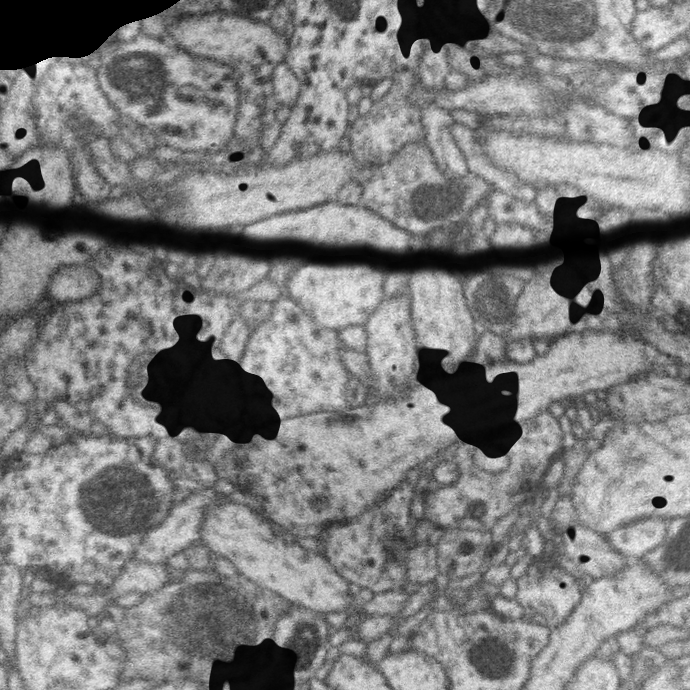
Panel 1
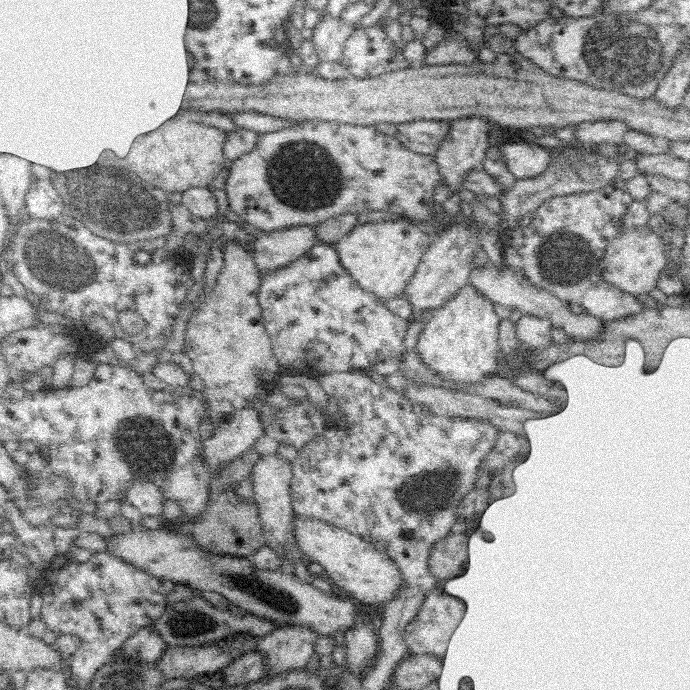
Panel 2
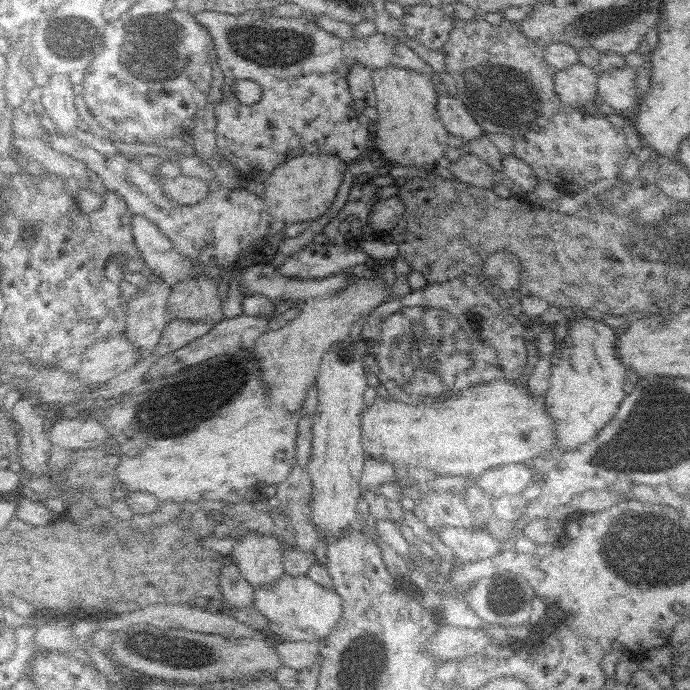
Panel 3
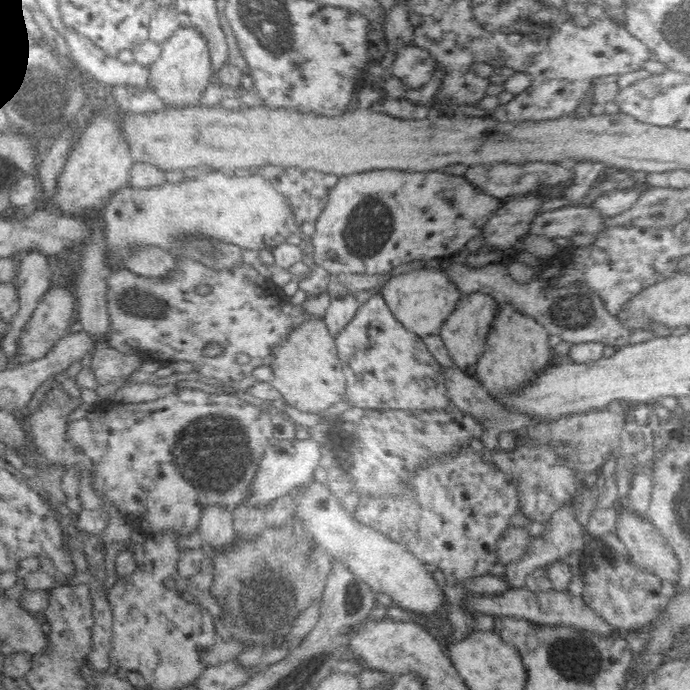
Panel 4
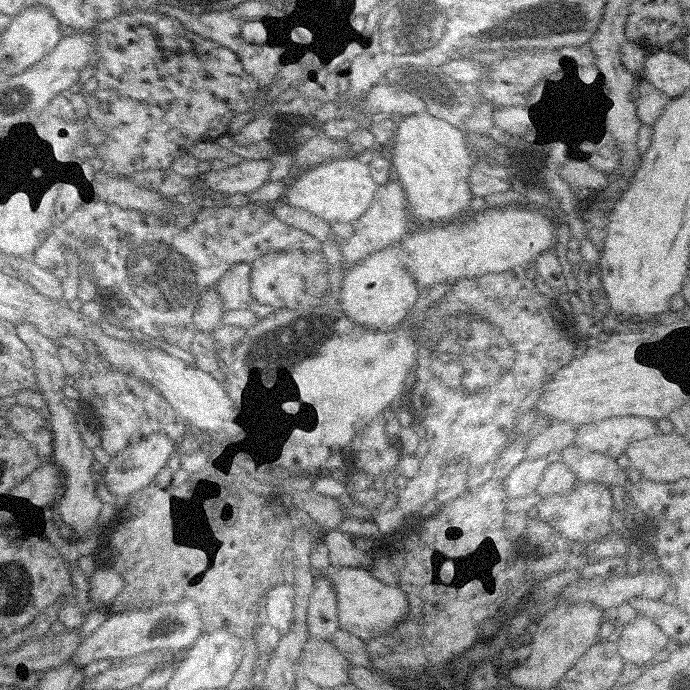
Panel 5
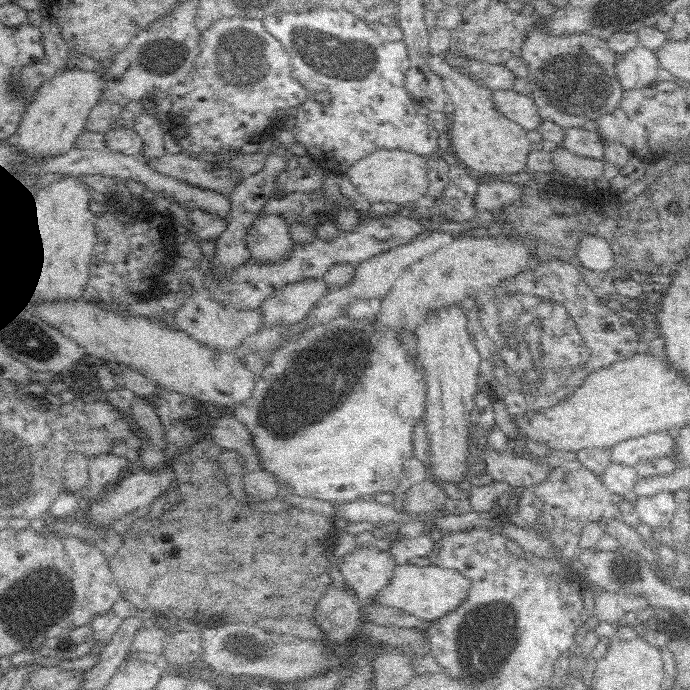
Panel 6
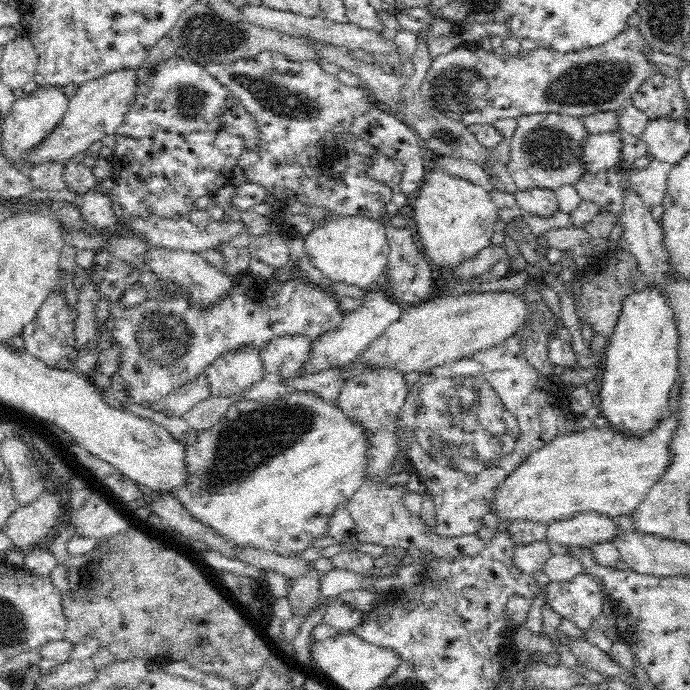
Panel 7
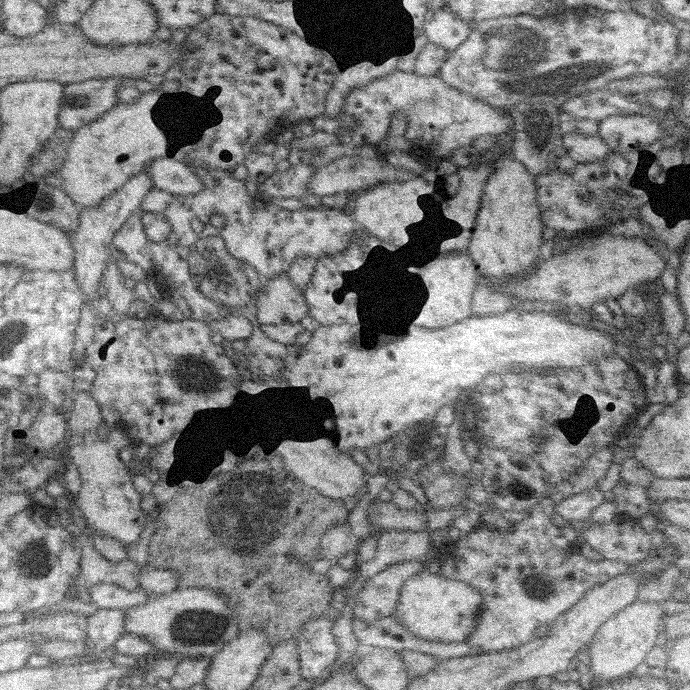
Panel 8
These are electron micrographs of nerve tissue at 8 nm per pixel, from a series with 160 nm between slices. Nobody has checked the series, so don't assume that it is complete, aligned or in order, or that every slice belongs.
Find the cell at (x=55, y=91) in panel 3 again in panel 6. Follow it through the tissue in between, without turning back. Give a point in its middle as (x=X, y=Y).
(x=149, y=126)

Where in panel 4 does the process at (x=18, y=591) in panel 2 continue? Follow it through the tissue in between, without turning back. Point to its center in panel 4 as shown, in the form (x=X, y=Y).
(x=58, y=675)

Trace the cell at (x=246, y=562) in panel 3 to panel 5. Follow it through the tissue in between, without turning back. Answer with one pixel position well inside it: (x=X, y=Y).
(x=280, y=601)

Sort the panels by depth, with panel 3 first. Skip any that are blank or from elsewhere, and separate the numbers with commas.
3, 6, 7, 5, 8, 1, 4, 2

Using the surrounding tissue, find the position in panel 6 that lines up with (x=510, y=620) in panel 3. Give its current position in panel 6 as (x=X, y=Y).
(x=629, y=594)

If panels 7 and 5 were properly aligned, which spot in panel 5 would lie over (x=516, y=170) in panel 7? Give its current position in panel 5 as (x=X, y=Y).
(x=482, y=98)

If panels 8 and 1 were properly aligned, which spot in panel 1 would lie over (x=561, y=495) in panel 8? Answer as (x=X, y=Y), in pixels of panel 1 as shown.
(x=493, y=561)

